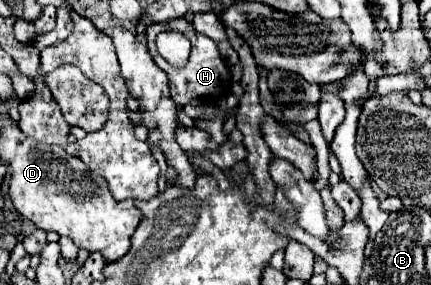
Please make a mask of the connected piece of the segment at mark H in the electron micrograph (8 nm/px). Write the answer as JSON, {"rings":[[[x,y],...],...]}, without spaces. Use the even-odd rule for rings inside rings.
{"rings":[[[184,17],[182,19],[172,19],[168,23],[152,23],[148,29],[146,29],[146,37],[148,37],[148,49],[150,49],[150,55],[154,57],[156,65],[168,75],[168,85],[170,85],[170,95],[172,99],[176,101],[176,105],[184,107],[188,101],[192,99],[200,99],[200,97],[222,97],[224,93],[228,93],[228,87],[230,87],[230,71],[226,67],[226,63],[222,61],[220,53],[218,53],[218,47],[212,39],[204,37],[202,33],[196,33],[192,23],[186,21]],[[162,29],[178,29],[180,33],[184,33],[190,43],[192,43],[192,51],[190,51],[190,57],[188,57],[188,63],[184,67],[172,67],[166,63],[166,59],[160,57],[160,53],[156,51],[156,35],[162,31]]]}

